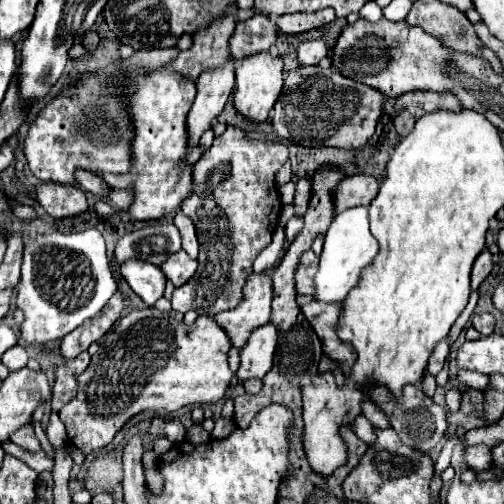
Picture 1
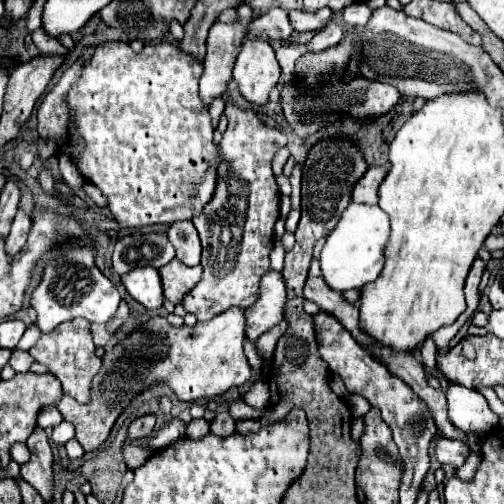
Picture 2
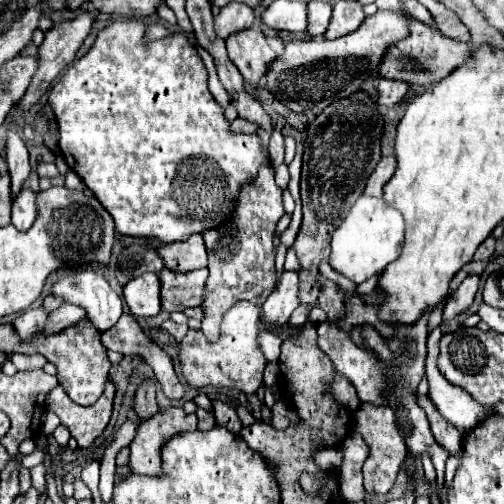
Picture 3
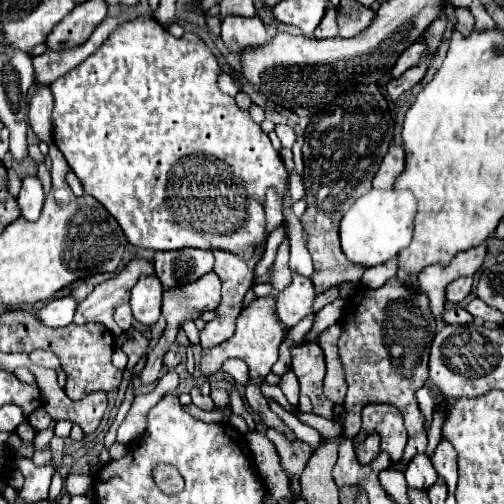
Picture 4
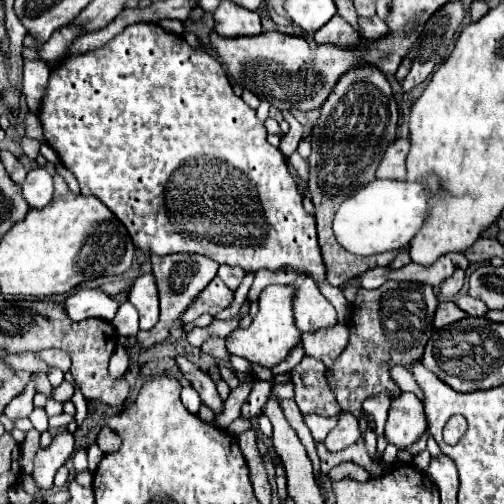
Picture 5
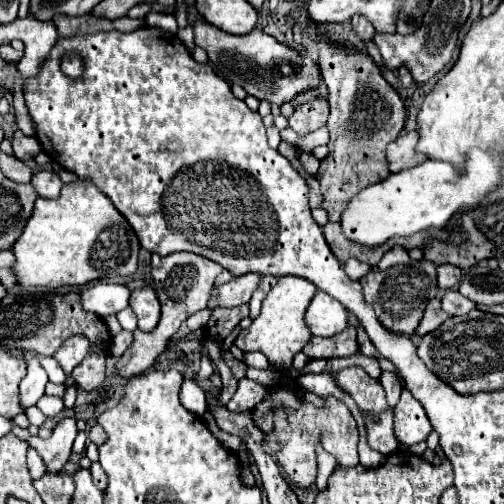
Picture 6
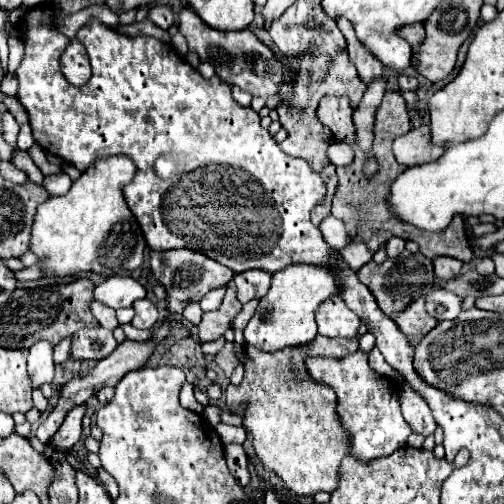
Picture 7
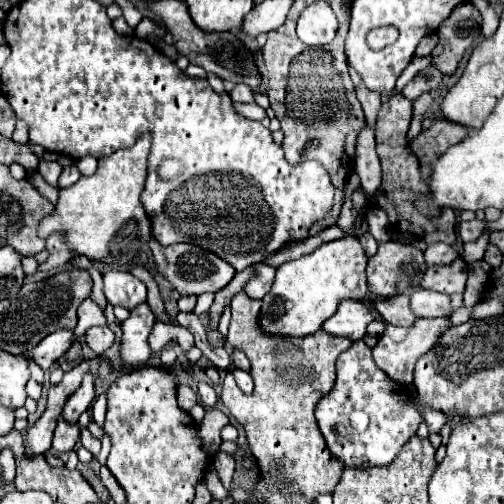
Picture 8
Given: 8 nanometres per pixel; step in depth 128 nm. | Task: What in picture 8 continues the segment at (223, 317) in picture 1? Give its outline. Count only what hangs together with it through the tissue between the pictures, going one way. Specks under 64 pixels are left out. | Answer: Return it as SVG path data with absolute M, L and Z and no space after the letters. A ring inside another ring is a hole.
M342 300L338 304L338 310L334 316L330 316L322 328L332 336L344 336L354 340L360 340L366 336L366 326L374 320L374 314L356 300Z

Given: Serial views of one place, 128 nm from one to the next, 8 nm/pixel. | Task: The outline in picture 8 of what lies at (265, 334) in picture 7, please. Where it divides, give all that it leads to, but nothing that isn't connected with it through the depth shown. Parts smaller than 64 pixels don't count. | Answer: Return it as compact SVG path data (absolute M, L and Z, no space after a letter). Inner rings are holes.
M344 236L318 246L312 254L286 262L278 268L272 290L262 298L258 324L270 336L304 338L322 328L342 298L362 300L368 292L366 254L354 236Z

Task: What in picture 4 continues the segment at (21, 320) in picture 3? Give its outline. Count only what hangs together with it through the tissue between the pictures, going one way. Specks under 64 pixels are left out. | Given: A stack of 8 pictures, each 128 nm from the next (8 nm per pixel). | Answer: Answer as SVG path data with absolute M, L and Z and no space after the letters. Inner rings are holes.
M70 296L56 298L56 300L50 300L44 308L40 308L36 312L36 318L48 328L68 326L68 324L72 324L76 306L78 306L78 302L74 298L70 298Z

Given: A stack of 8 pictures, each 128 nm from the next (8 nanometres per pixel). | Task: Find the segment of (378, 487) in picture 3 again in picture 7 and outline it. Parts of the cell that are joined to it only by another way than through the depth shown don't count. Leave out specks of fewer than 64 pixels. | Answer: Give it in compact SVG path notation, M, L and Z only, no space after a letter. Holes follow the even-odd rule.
M408 384L400 386L400 408L402 408L402 416L410 424L412 432L422 434L422 436L434 434L436 422L428 410L428 404L412 388L408 388Z

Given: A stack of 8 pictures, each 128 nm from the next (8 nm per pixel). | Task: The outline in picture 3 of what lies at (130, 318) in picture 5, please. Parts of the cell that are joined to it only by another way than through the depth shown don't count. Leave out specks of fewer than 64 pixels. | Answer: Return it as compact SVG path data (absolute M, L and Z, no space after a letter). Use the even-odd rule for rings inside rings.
M66 268L64 274L52 284L50 288L50 294L56 296L56 298L62 298L64 302L68 304L74 304L74 306L80 306L86 310L86 316L88 320L96 326L96 330L100 332L106 332L108 328L112 328L118 318L122 316L122 300L120 296L110 288L110 284L98 276L96 272L88 272L88 270L76 270L76 268Z

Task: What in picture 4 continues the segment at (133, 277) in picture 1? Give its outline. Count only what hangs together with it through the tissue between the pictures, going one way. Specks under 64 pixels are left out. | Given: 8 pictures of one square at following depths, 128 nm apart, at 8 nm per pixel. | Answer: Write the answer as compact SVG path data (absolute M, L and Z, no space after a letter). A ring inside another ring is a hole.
M154 274L140 276L130 292L130 308L134 318L144 324L152 326L160 318L160 302L162 302L162 284L156 280Z

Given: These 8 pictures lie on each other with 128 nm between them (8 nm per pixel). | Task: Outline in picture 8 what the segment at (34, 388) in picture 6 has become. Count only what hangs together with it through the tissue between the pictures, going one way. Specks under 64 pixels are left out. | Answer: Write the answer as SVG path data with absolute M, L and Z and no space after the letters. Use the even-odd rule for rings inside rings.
M56 330L48 334L32 350L32 362L38 364L42 370L48 370L70 348L70 338L72 338L72 330Z

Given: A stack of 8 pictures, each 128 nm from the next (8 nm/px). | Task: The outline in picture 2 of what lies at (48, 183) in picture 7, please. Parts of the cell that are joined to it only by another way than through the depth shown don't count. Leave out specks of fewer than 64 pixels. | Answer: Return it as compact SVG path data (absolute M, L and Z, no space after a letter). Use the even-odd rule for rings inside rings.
M18 210L16 218L14 218L14 222L12 222L12 230L10 230L8 238L6 238L6 252L8 252L8 256L20 254L20 250L22 250L24 244L26 244L30 226L32 226L32 222L30 222L28 214L22 212L22 210Z

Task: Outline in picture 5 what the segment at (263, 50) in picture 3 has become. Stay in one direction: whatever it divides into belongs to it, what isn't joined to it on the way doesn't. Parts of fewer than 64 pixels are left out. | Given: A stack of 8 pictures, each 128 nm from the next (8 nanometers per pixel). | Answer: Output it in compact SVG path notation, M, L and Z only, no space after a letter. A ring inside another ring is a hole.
M222 2L214 12L214 20L216 20L216 32L224 38L256 36L262 32L260 16L232 2Z

